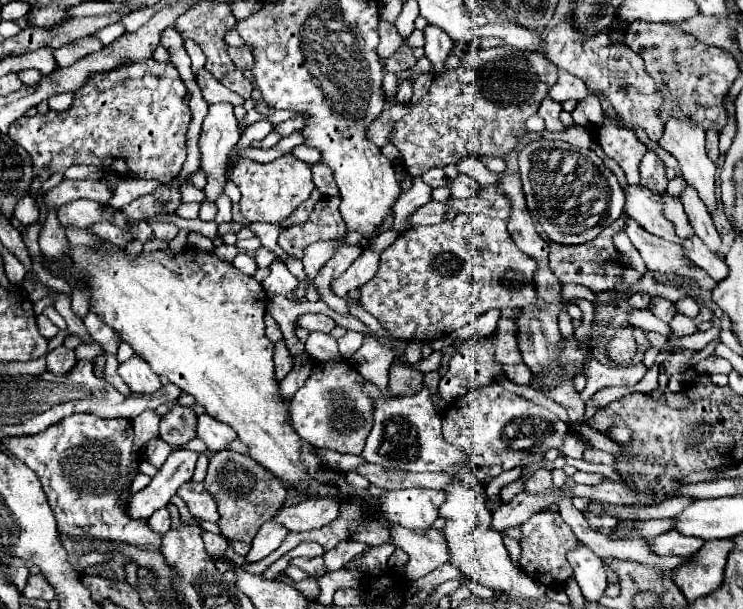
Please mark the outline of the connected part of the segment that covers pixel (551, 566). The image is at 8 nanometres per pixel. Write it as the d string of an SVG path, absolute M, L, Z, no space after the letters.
M558 511L536 513L534 517L530 517L522 525L522 533L524 533L524 541L520 541L522 557L518 561L522 571L530 573L532 577L536 577L546 587L554 587L556 583L562 585L568 577L572 577L572 567L566 559L566 551L572 549L572 545L576 545L578 541Z

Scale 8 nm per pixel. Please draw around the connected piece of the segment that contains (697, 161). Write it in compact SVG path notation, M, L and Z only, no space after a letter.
M688 117L686 119L670 119L666 123L666 131L662 135L662 139L658 141L658 145L662 149L666 149L668 153L672 153L676 159L678 159L678 165L680 165L680 171L682 171L682 177L684 181L698 191L700 199L704 201L704 205L708 207L708 213L714 215L716 211L716 195L714 195L714 181L716 181L716 165L710 161L710 157L706 155L706 149L704 149L704 131L702 127L698 127L694 121L690 121Z

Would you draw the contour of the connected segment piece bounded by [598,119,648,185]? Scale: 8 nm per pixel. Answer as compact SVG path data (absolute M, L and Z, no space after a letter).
M604 121L604 127L598 129L598 143L604 153L612 157L626 173L630 185L640 185L640 159L648 151L648 147L638 141L638 137L630 129L616 127L612 121Z

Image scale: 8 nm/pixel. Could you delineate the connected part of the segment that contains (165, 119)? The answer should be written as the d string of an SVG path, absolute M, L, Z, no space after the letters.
M150 59L92 77L92 81L86 81L84 89L76 91L74 103L68 111L60 115L54 111L34 117L24 115L12 123L8 135L28 151L34 175L40 175L38 169L48 169L54 175L64 173L72 165L96 165L100 169L118 173L120 177L172 181L186 161L186 129L192 119L184 93L186 87L178 75L178 69L172 63L158 63Z

